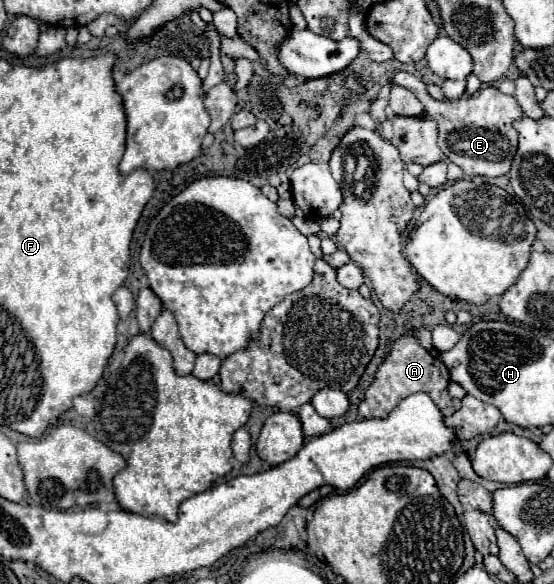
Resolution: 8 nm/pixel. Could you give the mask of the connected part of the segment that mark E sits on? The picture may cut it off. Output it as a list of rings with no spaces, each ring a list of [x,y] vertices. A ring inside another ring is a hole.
[[[398,72],[398,74],[394,74],[392,82],[386,84],[380,90],[378,100],[372,102],[370,114],[372,114],[374,122],[378,120],[378,114],[386,112],[388,94],[390,94],[390,88],[394,84],[410,90],[424,104],[426,114],[430,118],[434,118],[436,124],[438,124],[438,134],[440,134],[438,144],[440,144],[440,148],[444,150],[448,160],[462,166],[464,174],[468,174],[468,176],[474,176],[474,174],[504,176],[504,174],[510,172],[510,164],[512,164],[512,158],[516,154],[516,142],[518,142],[516,130],[512,128],[512,122],[516,118],[522,118],[520,104],[516,102],[514,96],[502,94],[496,86],[484,86],[474,96],[460,98],[460,100],[442,100],[442,102],[438,102],[438,100],[432,100],[428,96],[426,84],[420,78],[416,78],[408,72]]]

